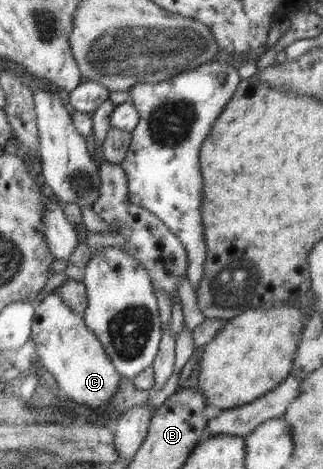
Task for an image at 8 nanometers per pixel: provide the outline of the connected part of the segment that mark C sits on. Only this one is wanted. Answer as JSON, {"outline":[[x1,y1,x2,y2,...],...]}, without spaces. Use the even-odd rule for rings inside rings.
{"outline":[[54,291,40,303,35,303,35,309,31,338,36,344,41,365,54,376,60,391,72,402,92,409,110,405,108,402,118,391,122,376,112,365,97,335,85,325,82,315,72,312]]}

